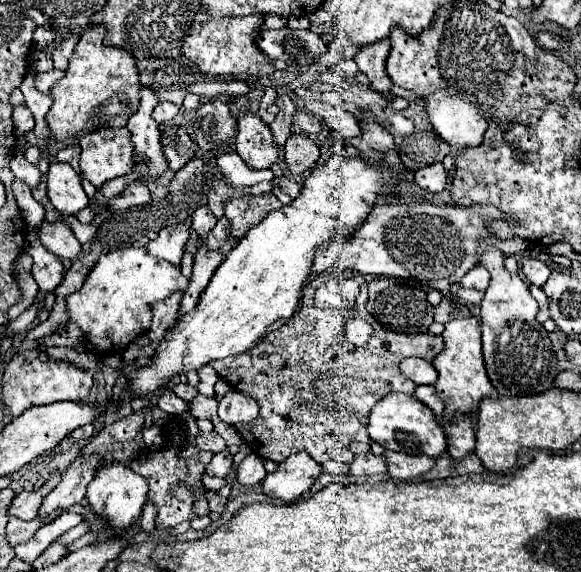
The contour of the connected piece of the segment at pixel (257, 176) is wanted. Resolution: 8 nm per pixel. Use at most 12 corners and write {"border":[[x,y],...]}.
{"border":[[233,152],[217,156],[229,186],[243,188],[261,180],[273,180],[271,170],[253,172]]}

